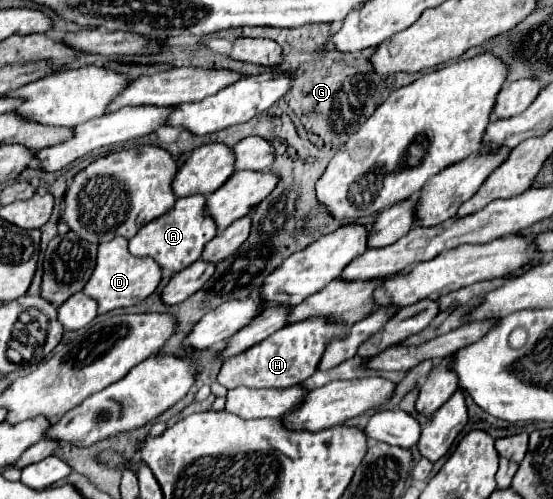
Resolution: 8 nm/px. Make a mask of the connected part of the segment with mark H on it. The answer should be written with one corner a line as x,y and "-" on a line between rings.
308,317
306,321
290,323
278,333
270,335
266,341
260,341
258,345
252,345
250,349
242,351
238,357
226,359
218,373
218,383
226,389
236,389
240,385
250,389
284,389
302,383
318,369
318,361
322,359
326,345
334,337
346,337
346,333
350,333
350,325
330,321
328,317

